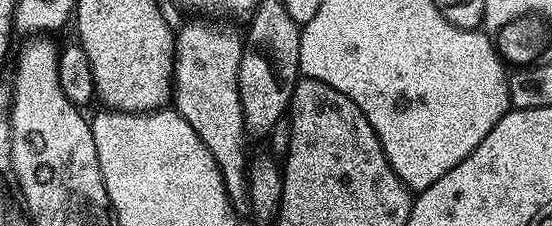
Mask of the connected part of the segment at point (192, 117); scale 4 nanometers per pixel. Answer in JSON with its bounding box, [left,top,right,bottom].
[172,19,245,201]

